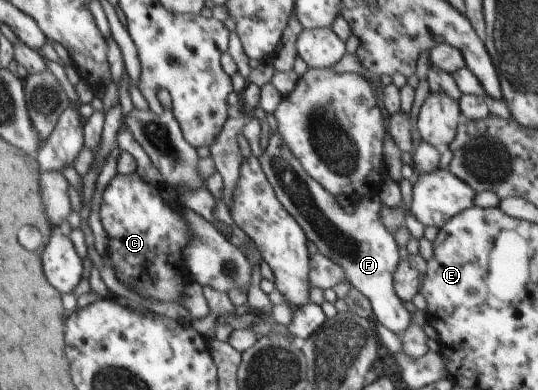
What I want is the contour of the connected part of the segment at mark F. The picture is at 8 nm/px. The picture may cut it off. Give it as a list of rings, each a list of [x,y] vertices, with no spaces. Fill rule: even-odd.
[[[270,134],[267,148],[258,158],[267,181],[271,184],[277,200],[295,222],[303,228],[307,240],[313,242],[319,254],[333,259],[345,272],[345,281],[368,298],[373,308],[373,321],[382,328],[392,331],[401,337],[409,328],[410,313],[407,312],[393,288],[393,274],[399,264],[399,246],[394,235],[383,226],[379,210],[381,200],[378,194],[362,199],[352,214],[344,212],[335,196],[329,194],[319,182],[315,182],[299,160],[287,150],[279,134]]]

